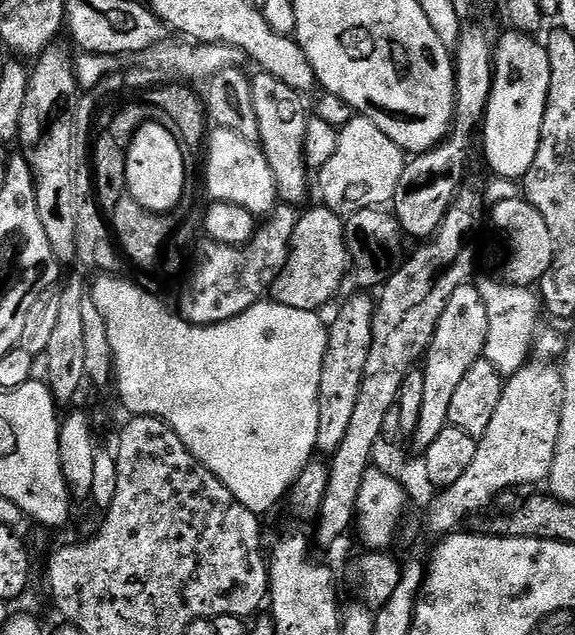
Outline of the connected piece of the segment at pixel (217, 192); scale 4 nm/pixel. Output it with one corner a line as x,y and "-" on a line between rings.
215,127
213,131
210,141
206,144
206,188
210,191
209,199
244,206
244,210
248,210
256,218
269,216
279,203
279,198
272,174
272,166
268,166
268,158
262,152
261,147
253,140
240,138
240,134
236,134
227,128

